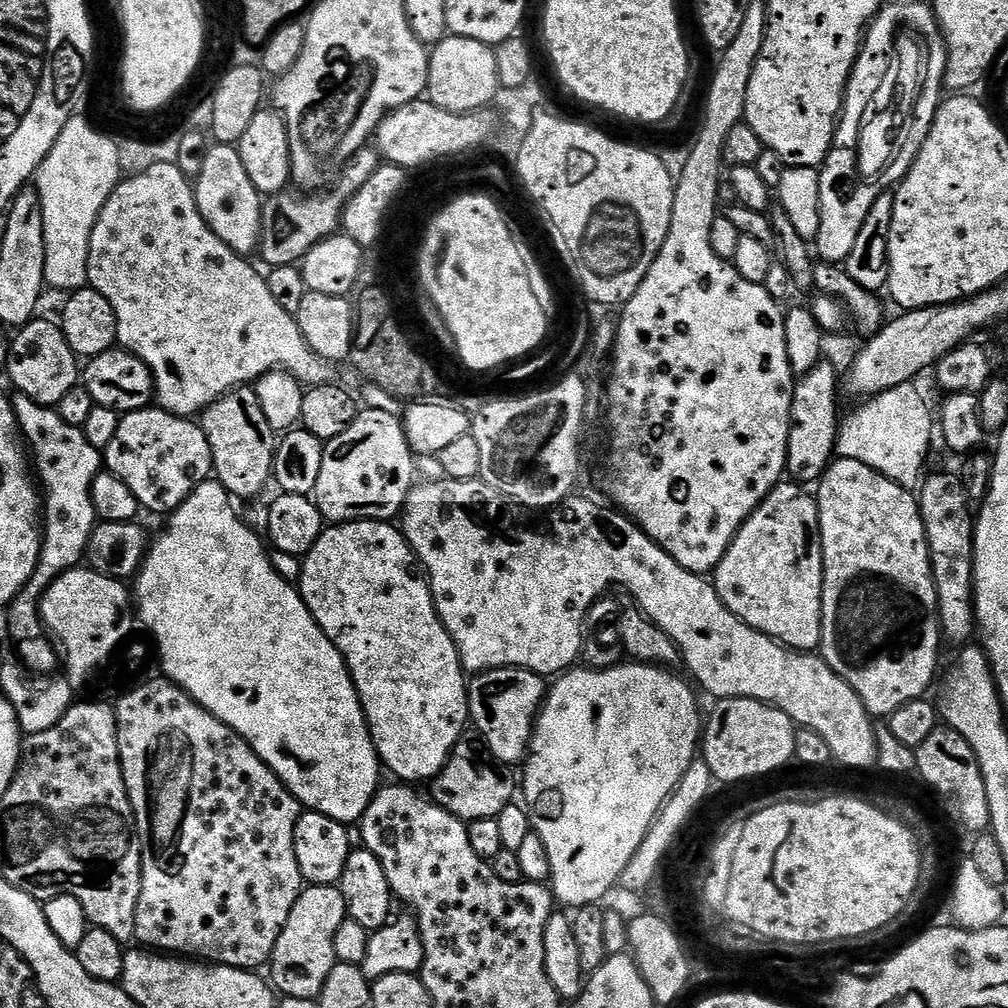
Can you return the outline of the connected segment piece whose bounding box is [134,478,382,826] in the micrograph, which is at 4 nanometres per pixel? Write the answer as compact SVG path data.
M209 478L202 481L190 494L190 498L186 498L186 502L182 502L182 506L178 506L167 517L168 525L165 526L164 533L157 540L155 537L151 541L140 571L134 577L135 611L136 608L140 611L141 622L152 631L152 636L160 647L160 664L164 667L163 675L167 679L178 685L189 698L201 704L210 714L214 714L214 718L234 729L256 751L258 758L262 758L262 762L266 762L268 768L274 770L276 777L291 790L305 809L326 814L326 818L334 818L345 826L355 825L364 817L366 806L370 806L376 796L376 789L381 787L382 765L360 705L360 696L356 693L352 675L348 672L348 664L334 642L326 638L318 622L314 622L314 614L310 614L306 602L300 597L299 587L283 580L278 570L274 570L269 549L262 536L260 541L259 534L250 525L244 524L232 503L233 497L221 486L219 480Z

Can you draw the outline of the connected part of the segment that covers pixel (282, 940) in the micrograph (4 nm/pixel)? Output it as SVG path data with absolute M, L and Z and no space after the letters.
M327 884L305 887L300 893L298 902L294 902L294 910L290 910L290 918L286 918L286 926L282 934L278 934L278 942L272 951L270 980L281 997L293 996L313 1001L319 997L322 986L326 986L326 977L338 962L334 954L334 934L338 934L338 926L342 926L342 922L347 919L349 919L348 907L339 887Z

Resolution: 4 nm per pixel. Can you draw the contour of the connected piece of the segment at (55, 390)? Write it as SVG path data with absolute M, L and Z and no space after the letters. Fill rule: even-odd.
M32 322L23 325L18 332L20 340L11 341L6 375L12 379L15 391L19 395L28 396L39 404L54 406L69 390L77 387L82 368L59 327L44 326L40 328L41 332L36 332L35 327L37 328L37 325Z

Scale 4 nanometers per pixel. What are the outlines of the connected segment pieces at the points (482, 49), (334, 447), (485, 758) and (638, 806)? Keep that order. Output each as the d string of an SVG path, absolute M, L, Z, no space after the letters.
M449 34L431 49L426 96L434 106L451 112L478 112L487 109L495 101L500 89L493 45Z
M364 408L356 415L354 422L350 422L350 426L338 434L338 438L325 443L322 471L318 474L314 493L316 509L325 521L332 524L348 524L352 520L395 521L401 515L408 491L414 487L412 475L415 477L417 472L418 464L404 433L401 417L386 410Z
M461 738L452 748L452 753L436 776L430 781L430 798L440 808L445 808L450 814L454 814L462 821L477 820L478 818L496 818L507 804L513 803L515 794L518 792L518 780L511 776L509 769L494 758L494 754L479 738Z
M621 662L616 667L606 669L596 669L587 666L573 667L571 670L563 673L563 675L561 675L559 679L555 681L557 684L554 685L553 688L551 685L551 687L547 689L544 702L540 710L540 715L536 718L536 726L532 729L532 740L528 744L528 755L522 764L522 769L524 768L524 780L522 776L522 796L524 792L524 800L522 799L522 806L528 812L528 817L532 823L533 833L535 833L538 838L541 839L541 842L545 847L546 854L549 856L549 877L552 895L557 901L559 901L559 903L561 900L562 903L569 904L569 909L575 910L577 908L581 908L582 906L586 906L587 904L595 904L597 902L603 901L603 896L606 895L612 887L616 888L617 885L619 885L620 876L623 874L624 869L627 868L627 864L631 862L631 858L633 858L635 851L638 850L640 844L642 844L642 840L646 838L646 834L650 830L651 824L655 821L656 816L659 814L660 808L663 807L664 803L668 800L669 796L675 790L675 788L679 786L679 782L683 775L686 774L687 768L690 766L692 760L697 758L698 749L702 744L702 712L700 716L700 704L698 701L696 701L697 689L693 687L693 685L689 683L687 679L685 680L686 681L684 681L680 676L675 676L675 674L672 673L672 670L669 670L667 667L661 666L659 664Z

